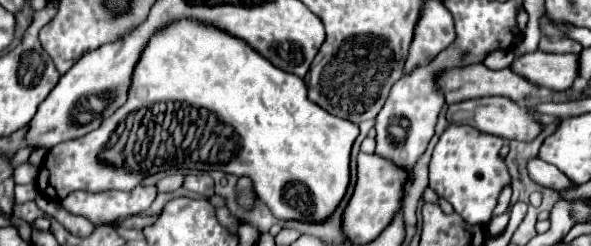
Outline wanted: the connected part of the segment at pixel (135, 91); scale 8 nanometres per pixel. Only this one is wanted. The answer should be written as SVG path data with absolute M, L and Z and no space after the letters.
M180 20L180 22L174 22L174 24L166 26L162 32L158 32L156 36L150 38L150 42L148 42L146 50L142 52L142 58L140 58L140 62L138 62L138 66L134 70L134 80L132 80L132 86L130 86L128 102L120 110L116 110L116 114L106 118L100 128L88 132L86 136L80 136L80 138L74 138L74 140L66 140L62 144L54 146L48 152L48 156L46 156L46 160L44 160L42 168L40 168L40 176L38 176L36 184L38 184L42 194L62 200L72 190L88 190L88 192L132 190L144 176L148 176L152 172L170 170L170 168L222 170L222 172L234 174L234 176L250 176L254 180L254 190L256 190L258 198L270 208L270 212L278 220L300 220L300 222L322 224L334 214L334 210L338 208L338 204L346 196L346 190L350 186L350 152L352 152L352 146L354 146L354 140L358 138L358 134L360 134L360 130L358 130L356 124L352 124L348 120L342 120L342 118L336 118L336 116L328 114L326 110L322 110L318 104L310 102L308 96L306 96L306 84L296 74L282 72L280 68L272 66L268 60L258 56L258 52L254 52L242 40L224 34L222 30L216 30L212 26L202 26L200 22L194 22L194 20Z

